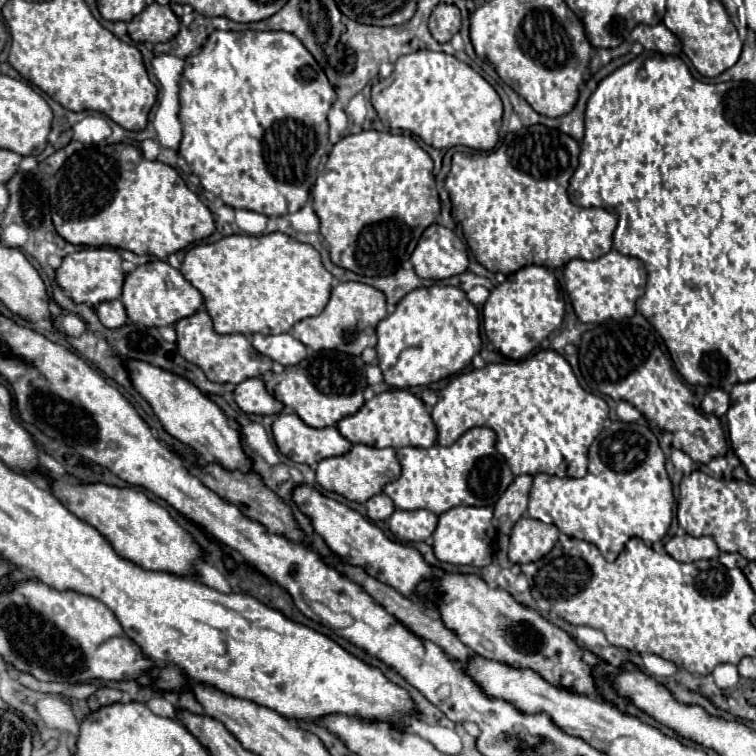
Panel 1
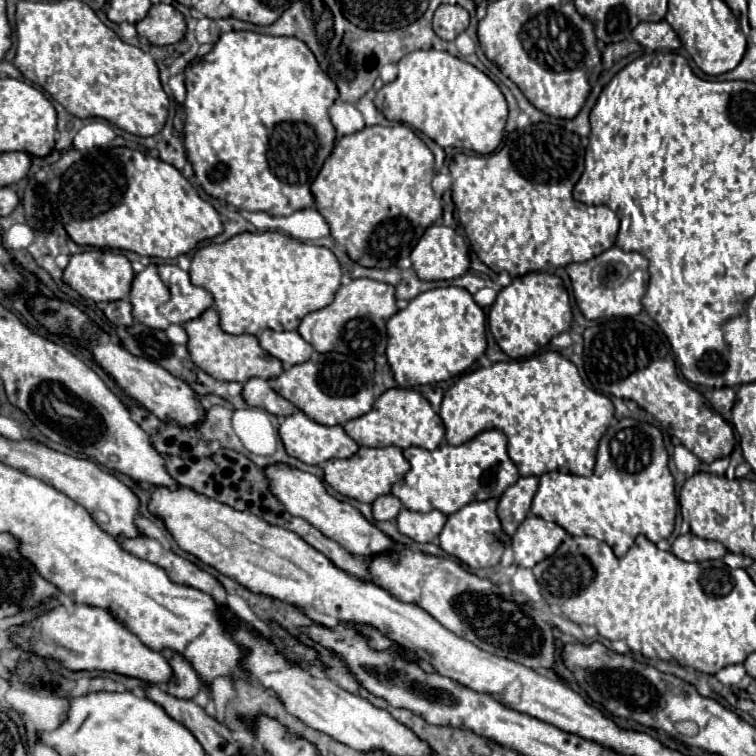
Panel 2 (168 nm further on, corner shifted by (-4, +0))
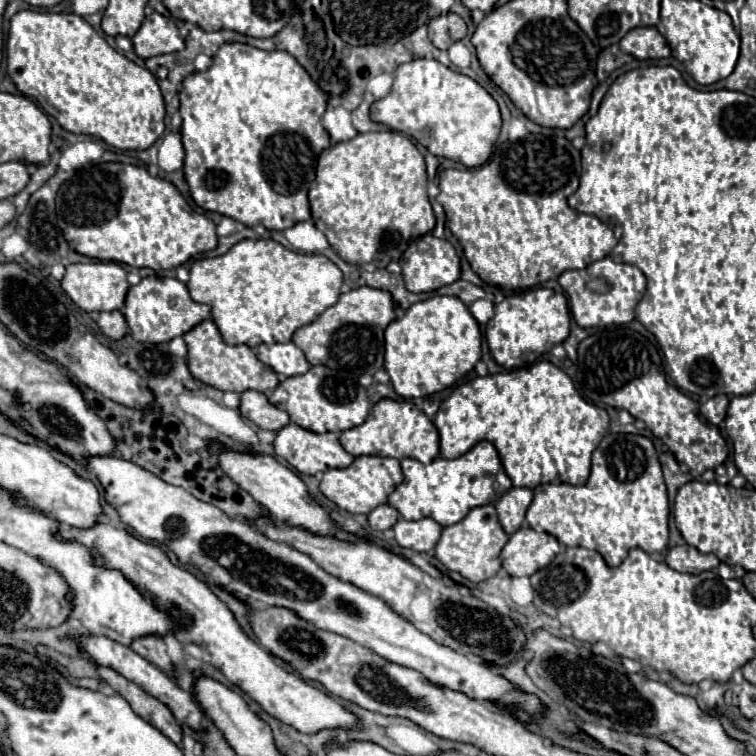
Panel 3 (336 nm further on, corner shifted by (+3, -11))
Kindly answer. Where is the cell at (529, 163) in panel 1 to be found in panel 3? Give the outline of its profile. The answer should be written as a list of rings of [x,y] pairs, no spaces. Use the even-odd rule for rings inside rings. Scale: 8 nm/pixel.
[[[529,134],[525,136],[523,140],[519,142],[505,142],[505,144],[499,144],[495,154],[491,156],[491,160],[487,164],[483,164],[481,168],[473,168],[473,170],[457,170],[457,168],[451,168],[451,170],[445,170],[441,176],[439,176],[439,196],[437,196],[437,202],[443,206],[445,214],[447,214],[447,224],[449,224],[449,230],[457,236],[459,244],[463,246],[463,252],[465,252],[465,258],[469,260],[473,272],[487,284],[493,284],[493,286],[499,286],[501,290],[527,290],[531,286],[537,286],[541,282],[547,282],[551,278],[559,278],[559,274],[563,274],[565,270],[581,270],[601,258],[605,258],[617,244],[617,238],[613,236],[613,230],[607,228],[597,216],[587,216],[587,214],[581,214],[581,212],[575,212],[567,206],[567,198],[579,188],[579,172],[581,172],[581,160],[579,160],[579,150],[573,148],[573,144],[567,140],[567,138],[555,138],[555,136],[543,136],[543,134]]]

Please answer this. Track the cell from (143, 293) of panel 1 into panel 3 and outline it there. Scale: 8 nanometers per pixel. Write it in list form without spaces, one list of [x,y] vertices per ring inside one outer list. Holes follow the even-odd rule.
[[[147,276],[137,286],[131,286],[125,298],[123,316],[127,320],[129,334],[139,342],[161,344],[169,342],[175,336],[183,336],[199,322],[211,316],[211,308],[207,304],[199,304],[191,300],[187,286],[177,278],[167,276]]]

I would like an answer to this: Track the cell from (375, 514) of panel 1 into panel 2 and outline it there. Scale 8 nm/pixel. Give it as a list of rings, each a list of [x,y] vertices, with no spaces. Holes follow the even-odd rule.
[[[382,495],[372,503],[374,519],[376,521],[392,521],[402,509],[402,501],[394,495]]]

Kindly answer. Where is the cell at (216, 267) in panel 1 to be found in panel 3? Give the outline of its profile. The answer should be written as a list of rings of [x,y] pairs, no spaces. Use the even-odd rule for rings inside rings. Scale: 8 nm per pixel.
[[[241,240],[227,254],[215,258],[199,258],[189,270],[189,294],[195,302],[211,306],[213,322],[217,324],[225,344],[237,346],[259,346],[273,342],[289,342],[293,332],[309,322],[313,322],[323,310],[333,306],[339,298],[339,288],[343,284],[341,270],[321,254],[301,254],[287,250],[275,240]]]

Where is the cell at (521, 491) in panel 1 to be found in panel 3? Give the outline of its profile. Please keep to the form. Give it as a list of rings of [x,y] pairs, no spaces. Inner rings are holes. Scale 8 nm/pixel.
[[[511,488],[497,500],[495,508],[497,508],[499,524],[503,526],[507,536],[511,536],[523,524],[531,500],[533,500],[533,490],[529,488]]]

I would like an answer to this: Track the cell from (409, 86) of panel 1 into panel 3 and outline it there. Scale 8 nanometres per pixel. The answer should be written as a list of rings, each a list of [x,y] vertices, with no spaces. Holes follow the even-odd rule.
[[[416,58],[395,70],[391,92],[371,104],[371,120],[403,132],[423,144],[431,154],[465,164],[483,166],[501,130],[501,112],[491,94],[469,76],[463,76],[442,62]]]

